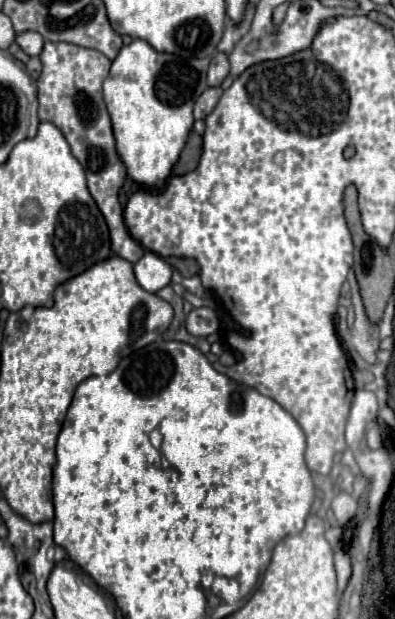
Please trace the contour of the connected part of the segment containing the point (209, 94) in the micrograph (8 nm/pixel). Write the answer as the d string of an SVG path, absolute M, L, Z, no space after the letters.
M219 86L217 88L207 88L195 102L195 118L203 120L207 114L211 114L221 94L223 94L223 90Z

